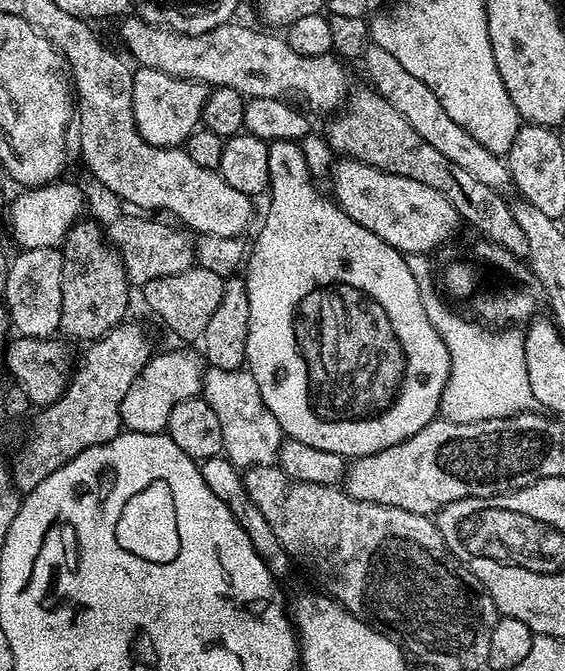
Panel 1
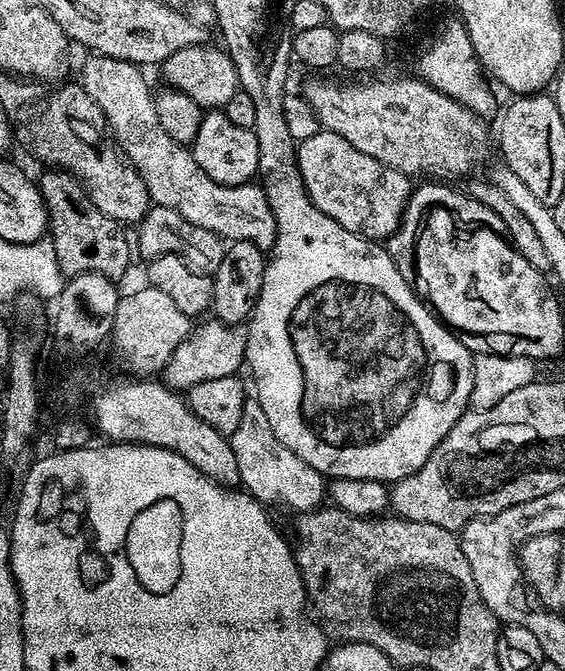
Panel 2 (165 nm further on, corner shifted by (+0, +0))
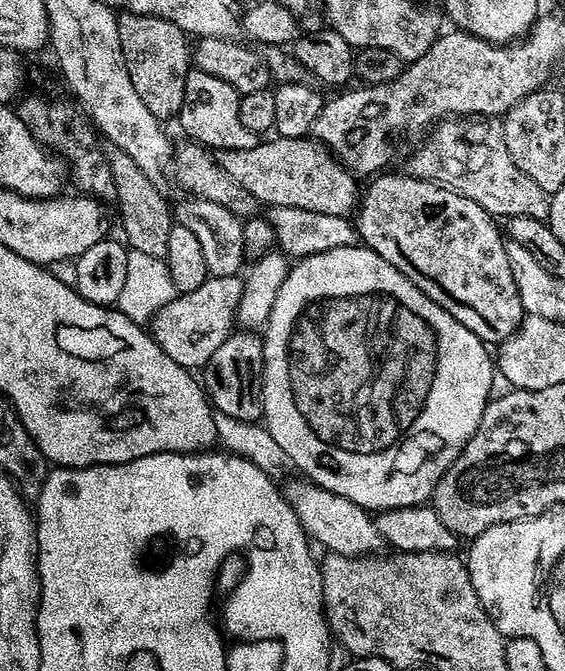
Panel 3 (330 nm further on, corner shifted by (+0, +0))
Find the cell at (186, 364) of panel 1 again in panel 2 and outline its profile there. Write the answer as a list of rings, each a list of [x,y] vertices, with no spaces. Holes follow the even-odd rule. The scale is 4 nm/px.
[[[215,318],[197,323],[188,337],[170,354],[170,360],[162,369],[163,383],[169,388],[187,390],[210,378],[235,376],[246,364],[248,329],[244,324],[224,324]],[[208,320],[208,321],[207,321]],[[204,323],[205,324],[200,324]]]

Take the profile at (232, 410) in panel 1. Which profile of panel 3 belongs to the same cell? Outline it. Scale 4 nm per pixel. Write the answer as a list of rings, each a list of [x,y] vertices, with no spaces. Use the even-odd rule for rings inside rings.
[[[292,480],[282,491],[294,514],[298,514],[301,526],[317,545],[325,544],[328,552],[337,552],[343,556],[376,554],[385,547],[384,540],[378,534],[375,519],[367,508],[358,506],[350,502],[350,498],[342,498],[342,494],[334,494],[317,484],[303,483]]]

